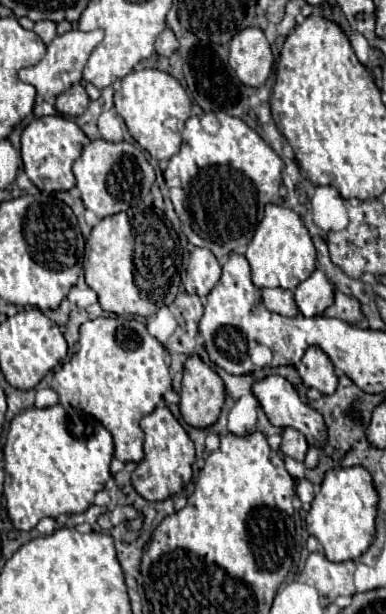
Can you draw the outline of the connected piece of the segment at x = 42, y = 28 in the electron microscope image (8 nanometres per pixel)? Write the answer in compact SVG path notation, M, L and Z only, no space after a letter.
M38 21L38 23L34 23L34 33L48 45L56 37L56 23L54 21Z

